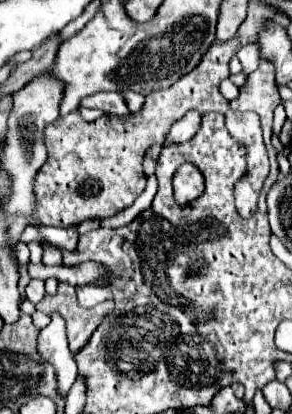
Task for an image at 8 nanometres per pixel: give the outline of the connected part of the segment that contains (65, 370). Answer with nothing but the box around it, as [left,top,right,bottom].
[39,315,77,397]

